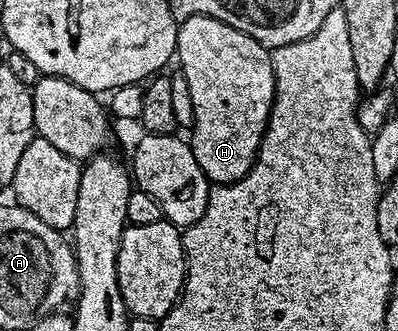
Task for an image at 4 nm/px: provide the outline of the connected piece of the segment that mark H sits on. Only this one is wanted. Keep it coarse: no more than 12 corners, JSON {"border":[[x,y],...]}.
{"border":[[221,20],[180,21],[189,145],[244,178],[276,99],[272,53]]}

